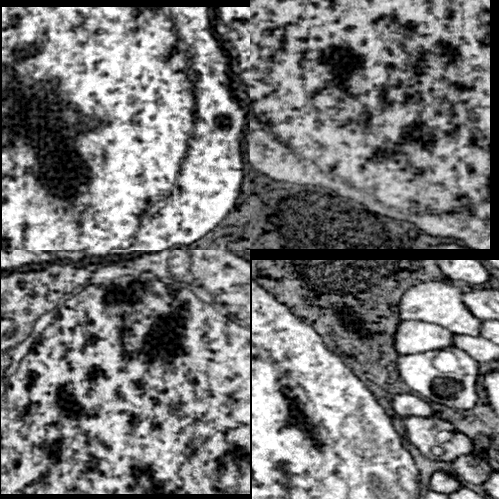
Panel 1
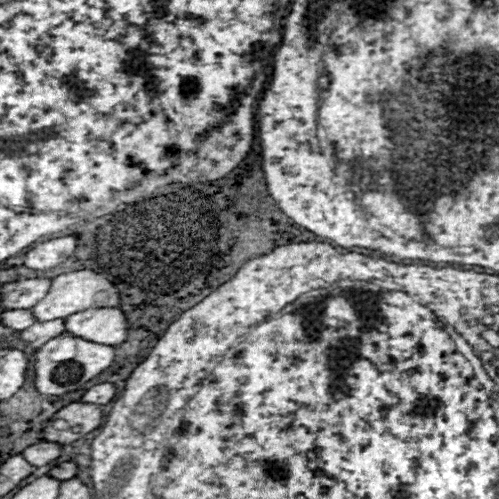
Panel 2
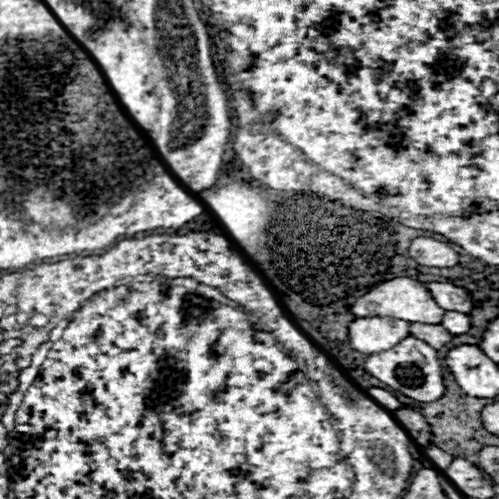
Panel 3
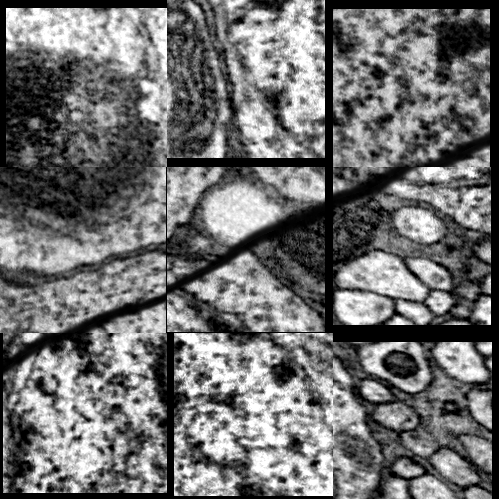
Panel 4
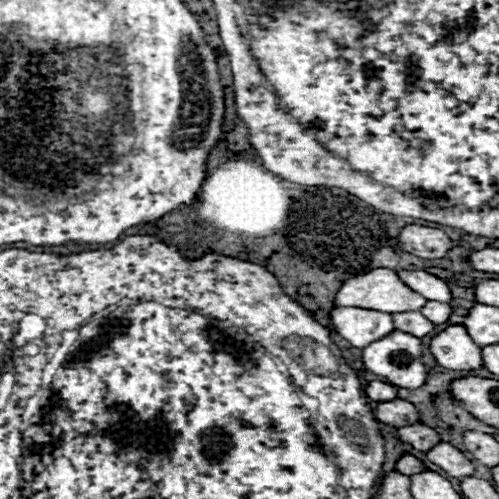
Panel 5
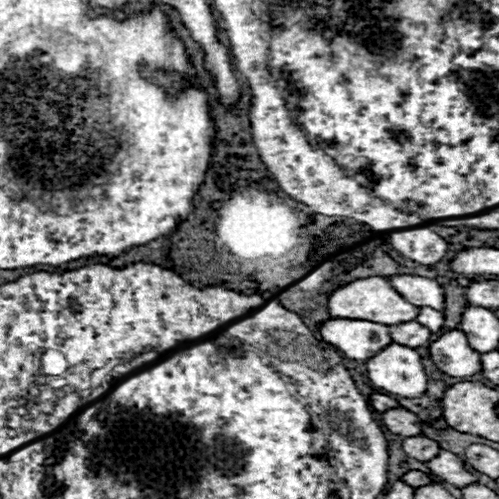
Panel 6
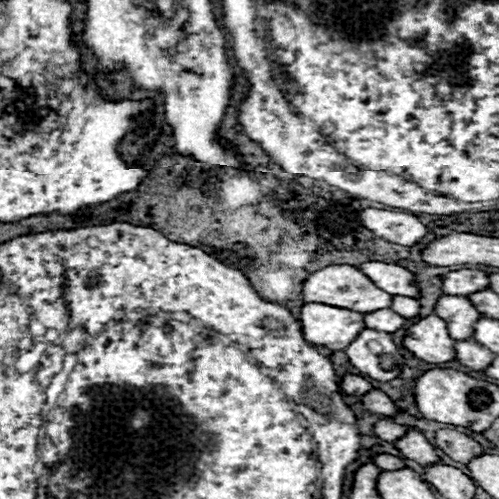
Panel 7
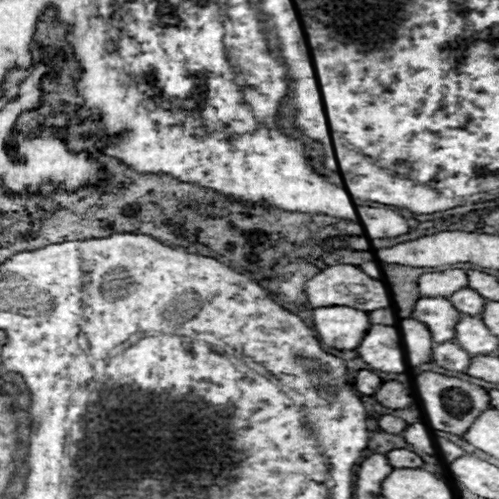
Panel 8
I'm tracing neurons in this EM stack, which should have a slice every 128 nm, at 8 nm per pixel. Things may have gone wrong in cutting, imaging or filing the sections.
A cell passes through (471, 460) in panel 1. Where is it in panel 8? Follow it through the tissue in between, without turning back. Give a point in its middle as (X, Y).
(392, 425)

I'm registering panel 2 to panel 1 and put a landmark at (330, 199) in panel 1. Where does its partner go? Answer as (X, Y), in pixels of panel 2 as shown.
(159, 200)

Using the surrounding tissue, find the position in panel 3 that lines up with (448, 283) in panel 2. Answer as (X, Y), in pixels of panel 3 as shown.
(54, 279)

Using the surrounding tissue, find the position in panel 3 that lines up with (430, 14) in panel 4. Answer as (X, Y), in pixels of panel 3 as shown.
(432, 2)

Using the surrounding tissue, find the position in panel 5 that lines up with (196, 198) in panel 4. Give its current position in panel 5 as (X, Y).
(198, 184)

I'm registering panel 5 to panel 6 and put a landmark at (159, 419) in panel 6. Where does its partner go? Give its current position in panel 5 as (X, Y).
(151, 408)

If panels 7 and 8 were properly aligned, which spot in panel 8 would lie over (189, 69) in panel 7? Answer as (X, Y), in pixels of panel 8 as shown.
(206, 72)

